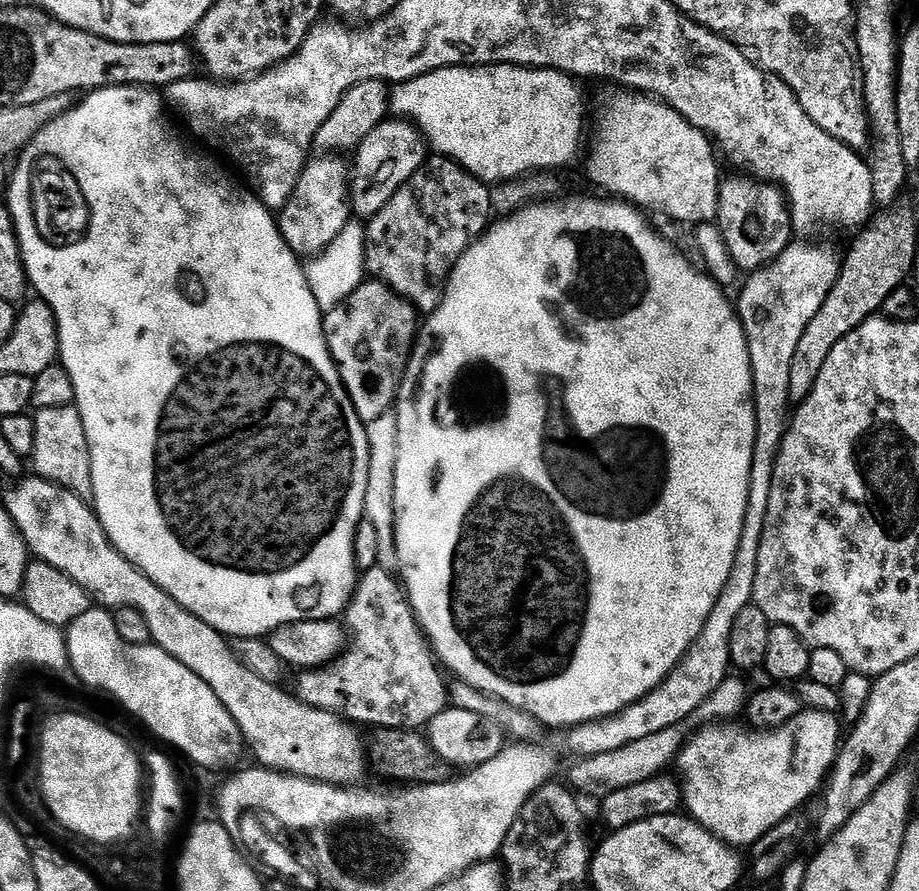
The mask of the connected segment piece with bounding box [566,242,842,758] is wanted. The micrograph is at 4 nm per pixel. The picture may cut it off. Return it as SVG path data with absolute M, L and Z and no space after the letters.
M800 243L804 244L789 244L787 250L768 267L751 273L740 292L740 304L738 300L738 315L740 323L744 325L750 350L752 399L756 406L756 449L752 459L744 529L730 578L726 578L726 586L722 586L722 594L718 594L718 602L714 602L714 610L710 610L710 618L706 618L702 634L698 634L676 669L654 691L626 706L621 712L605 716L603 720L577 724L567 731L566 744L576 756L583 758L616 751L676 723L682 723L694 710L712 698L719 684L729 675L730 630L734 630L734 618L738 618L738 614L742 614L742 610L752 603L758 546L766 522L771 479L774 478L776 456L789 425L790 362L794 362L794 350L798 350L798 342L802 342L802 334L806 334L810 318L822 310L822 302L826 302L834 282L840 277L842 260L839 255L836 257L834 249L811 248L808 245L811 243Z

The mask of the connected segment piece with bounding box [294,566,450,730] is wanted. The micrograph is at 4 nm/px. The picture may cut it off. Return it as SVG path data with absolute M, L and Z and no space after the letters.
M384 566L371 568L368 572L363 573L357 579L356 588L352 592L352 601L342 613L343 623L346 625L347 631L350 633L351 639L347 641L346 647L331 664L323 668L309 668L301 671L300 676L296 680L296 688L294 687L294 695L296 699L309 704L316 709L321 708L327 712L335 712L344 717L345 720L351 720L357 725L365 726L364 724L373 724L373 729L379 730L382 728L406 728L409 730L424 730L427 729L428 723L434 718L438 718L438 714L442 714L445 708L449 707L449 685L444 682L445 673L438 667L437 657L434 655L433 645L426 639L417 618L409 604L405 589L402 587L401 581L395 575L392 576L387 572L389 570Z

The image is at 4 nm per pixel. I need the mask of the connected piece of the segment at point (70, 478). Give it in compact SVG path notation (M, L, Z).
M73 405L39 409L35 415L35 450L32 455L33 471L44 480L61 484L89 497L92 492L89 444L86 442L81 414Z

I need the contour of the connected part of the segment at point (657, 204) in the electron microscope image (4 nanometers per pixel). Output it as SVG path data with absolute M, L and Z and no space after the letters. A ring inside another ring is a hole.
M624 90L621 93L621 96L614 97L605 106L604 113L600 116L596 141L592 144L586 162L589 180L600 188L609 188L612 191L609 193L623 198L641 210L657 208L662 215L669 216L680 224L695 226L713 223L722 183L720 168L716 165L717 153L714 151L713 141L664 101L647 94L637 94L632 90Z

